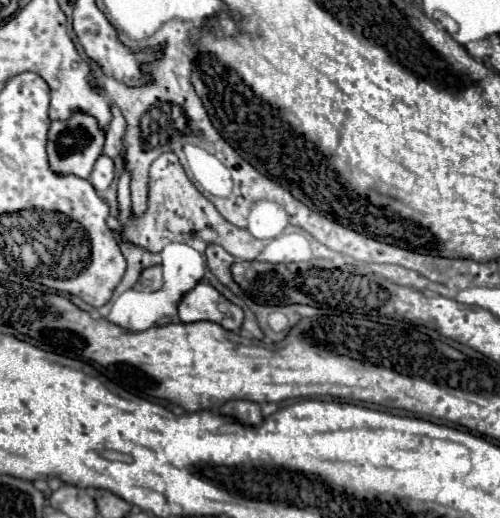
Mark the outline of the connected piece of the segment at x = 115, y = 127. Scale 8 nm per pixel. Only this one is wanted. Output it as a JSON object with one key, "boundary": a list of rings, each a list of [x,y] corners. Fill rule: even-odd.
{"boundary":[[[112,103],[112,123],[106,129],[106,143],[104,143],[104,155],[108,157],[116,157],[122,149],[122,135],[124,135],[124,117],[120,113],[120,109]]]}

